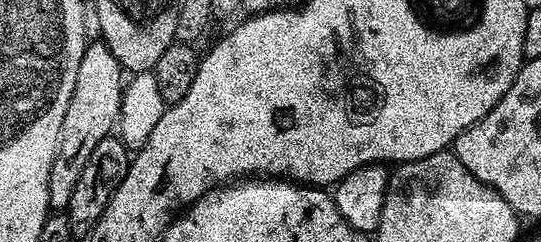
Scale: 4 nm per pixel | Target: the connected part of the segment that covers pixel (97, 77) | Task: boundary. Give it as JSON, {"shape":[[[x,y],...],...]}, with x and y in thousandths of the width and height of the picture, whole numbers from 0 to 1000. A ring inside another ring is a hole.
{"shape":[[[176,169],[153,207],[135,397],[128,397],[128,446],[120,446],[120,496],[113,496],[113,562],[98,645],[98,694],[91,694],[91,855],[102,876],[122,872],[128,826],[135,826],[135,777],[142,777],[142,744],[150,744],[150,707],[157,698],[172,612],[179,612],[187,579],[207,566],[220,500],[231,293],[198,178]]]}

